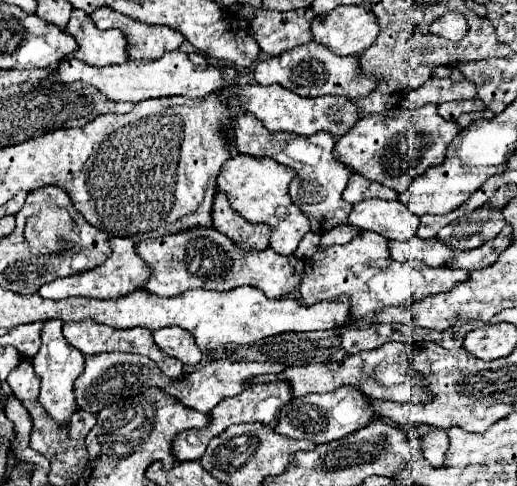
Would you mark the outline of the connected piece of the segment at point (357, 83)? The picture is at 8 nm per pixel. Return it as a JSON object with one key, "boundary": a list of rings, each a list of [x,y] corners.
{"boundary":[[[309,42],[307,46],[299,46],[297,50],[289,50],[281,56],[273,56],[265,62],[259,62],[255,68],[255,80],[263,86],[269,84],[281,84],[287,90],[317,98],[317,96],[363,96],[369,94],[375,88],[375,78],[359,78],[359,66],[355,66],[355,56],[337,56],[329,52],[325,46],[319,46],[317,42]]]}

